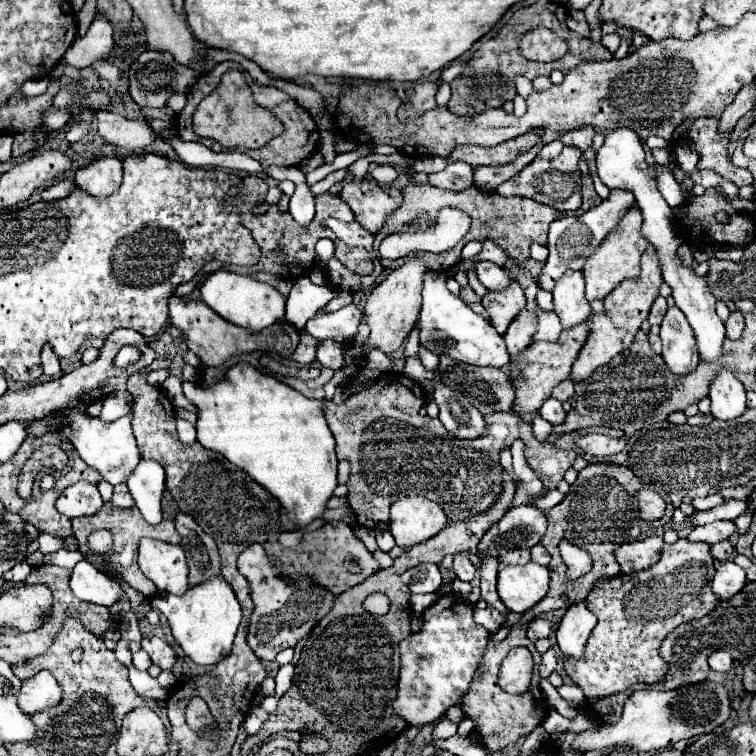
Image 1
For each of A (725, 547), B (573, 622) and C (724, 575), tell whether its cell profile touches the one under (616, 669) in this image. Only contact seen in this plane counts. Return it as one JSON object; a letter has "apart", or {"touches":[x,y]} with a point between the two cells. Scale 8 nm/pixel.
{"A":{"touches":[710,553]},"B":{"touches":[589,633]},"C":{"touches":[711,587]}}

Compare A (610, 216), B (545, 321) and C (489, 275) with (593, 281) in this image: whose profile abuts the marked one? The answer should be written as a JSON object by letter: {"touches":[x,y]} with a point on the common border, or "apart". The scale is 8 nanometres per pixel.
{"A":{"touches":[605,237]},"B":"apart","C":"apart"}

